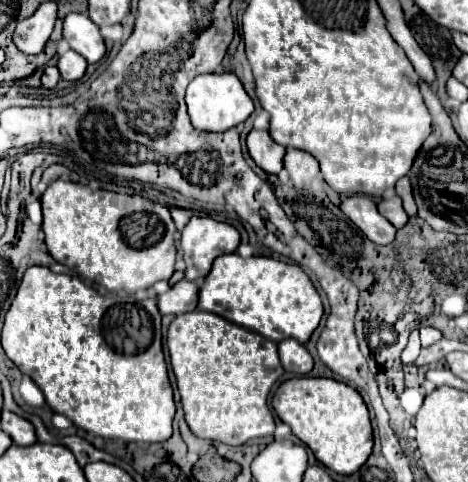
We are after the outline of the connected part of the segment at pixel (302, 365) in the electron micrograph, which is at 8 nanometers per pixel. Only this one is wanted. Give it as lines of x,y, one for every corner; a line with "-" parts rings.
285,339
285,341
277,343
277,349
279,349
279,359
281,359
281,365
285,371
305,375
313,369
313,357
305,349
305,345
301,345
293,339

